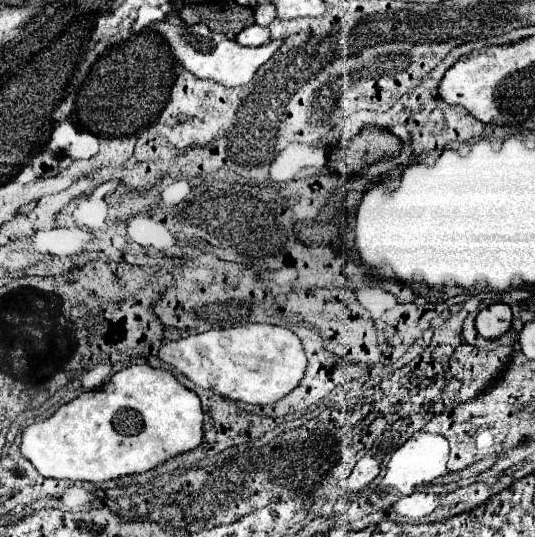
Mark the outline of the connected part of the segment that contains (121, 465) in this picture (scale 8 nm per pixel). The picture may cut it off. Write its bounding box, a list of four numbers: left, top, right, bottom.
[21,365,203,483]

